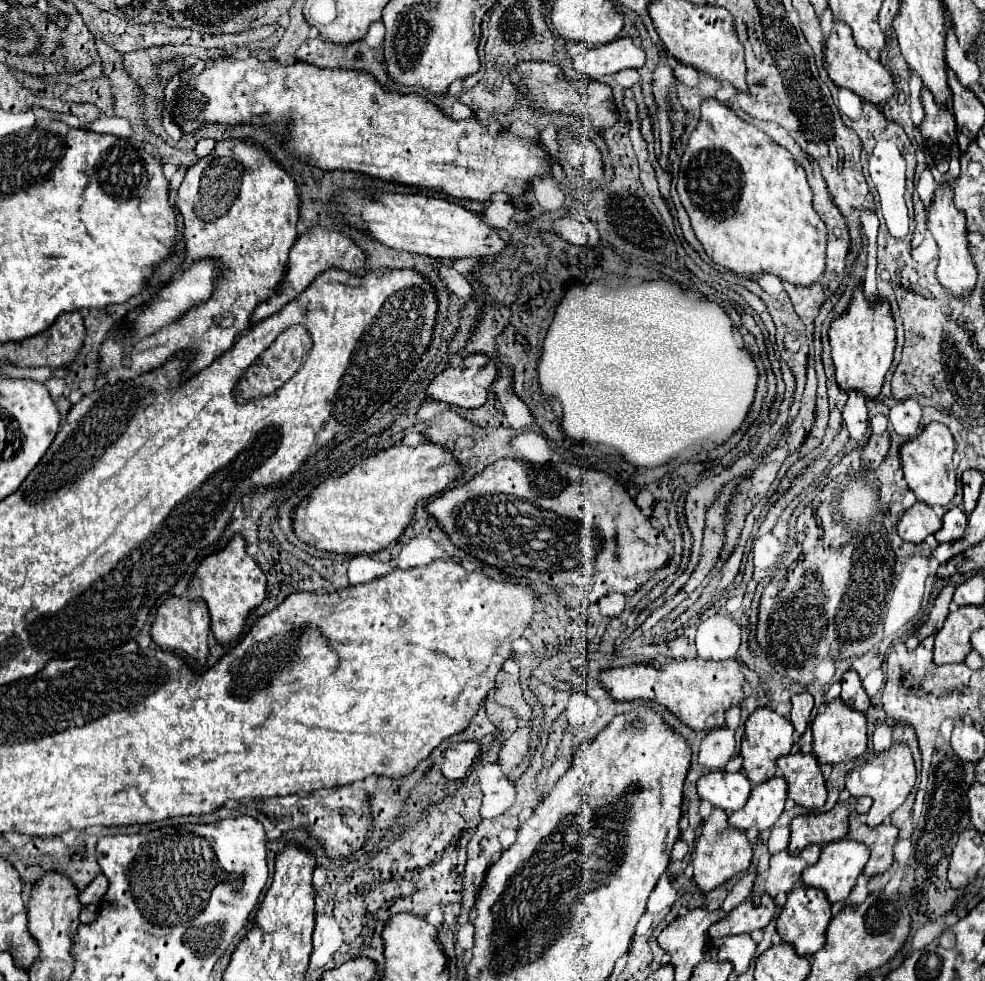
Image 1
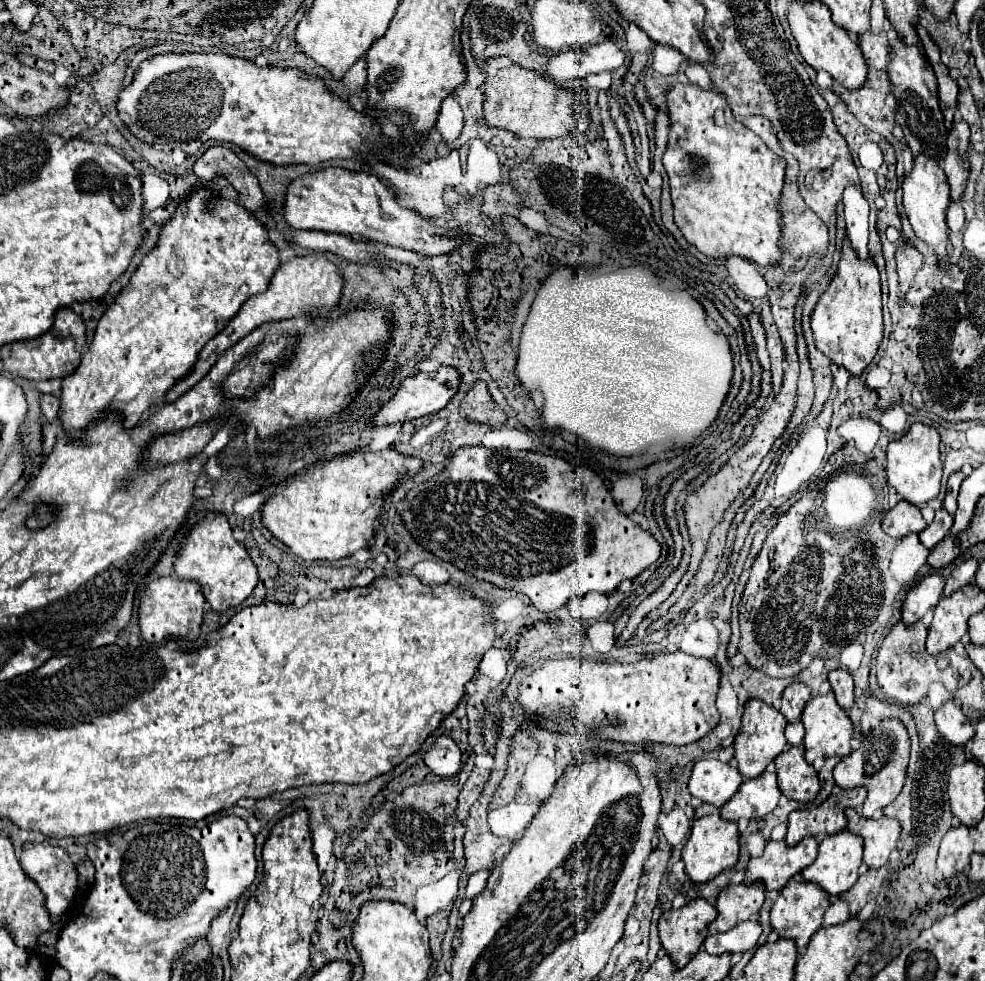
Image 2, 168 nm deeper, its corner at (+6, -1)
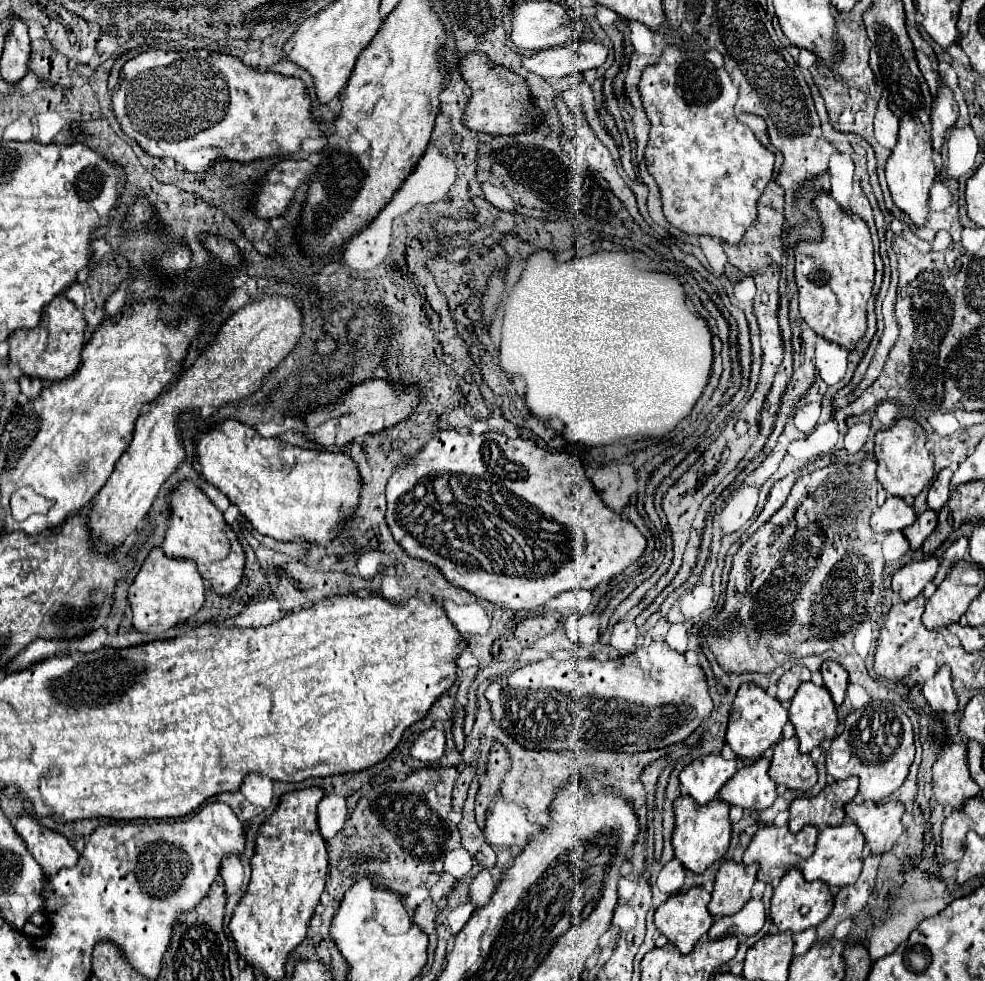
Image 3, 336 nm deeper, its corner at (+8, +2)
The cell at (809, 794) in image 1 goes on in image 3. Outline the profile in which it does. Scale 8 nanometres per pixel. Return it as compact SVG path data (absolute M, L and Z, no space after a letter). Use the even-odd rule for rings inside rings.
M780 739L774 745L770 777L788 789L808 791L816 785L816 767L810 755L798 751L798 739Z

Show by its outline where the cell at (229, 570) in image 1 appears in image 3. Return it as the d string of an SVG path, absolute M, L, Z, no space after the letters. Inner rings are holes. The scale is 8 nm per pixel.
M182 481L176 489L170 491L168 509L170 509L170 519L162 541L162 551L168 557L196 561L200 575L210 581L216 593L220 595L232 593L242 581L244 551L242 545L238 543L236 533L224 521L222 511L218 511L212 505L212 501L192 481Z

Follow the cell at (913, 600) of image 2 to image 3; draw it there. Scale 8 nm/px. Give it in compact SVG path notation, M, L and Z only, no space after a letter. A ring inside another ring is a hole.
M930 555L928 559L922 561L912 561L894 573L892 591L896 591L902 601L910 601L922 593L924 585L934 579L936 571L938 571L936 555Z

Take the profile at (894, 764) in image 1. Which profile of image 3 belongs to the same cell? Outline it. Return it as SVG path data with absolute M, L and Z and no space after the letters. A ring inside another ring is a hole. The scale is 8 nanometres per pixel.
M870 701L862 711L846 715L844 725L826 753L826 769L834 779L856 775L864 801L880 803L908 777L914 761L914 733L908 715L894 701Z

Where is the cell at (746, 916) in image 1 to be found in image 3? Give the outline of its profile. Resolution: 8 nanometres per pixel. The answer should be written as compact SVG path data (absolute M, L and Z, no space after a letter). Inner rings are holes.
M724 861L714 879L712 899L708 911L712 917L724 917L740 911L740 907L750 899L750 889L756 881L756 863L744 865L736 861Z

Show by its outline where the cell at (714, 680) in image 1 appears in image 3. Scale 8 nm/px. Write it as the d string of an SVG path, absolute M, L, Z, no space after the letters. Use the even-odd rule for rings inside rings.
M664 641L640 645L634 653L610 659L542 659L516 669L486 689L492 719L524 749L562 751L568 749L568 735L580 735L588 751L648 751L684 741L712 711L706 677L700 665L688 665L684 653L670 649ZM679 727L679 728L678 728ZM678 728L678 734L669 734ZM669 734L669 735L668 735Z

